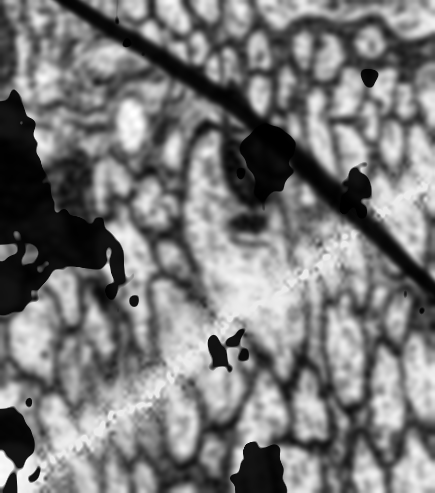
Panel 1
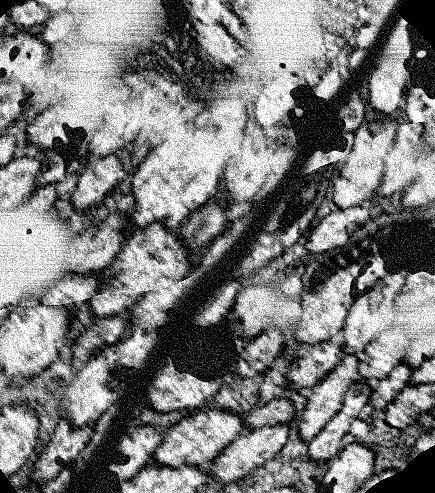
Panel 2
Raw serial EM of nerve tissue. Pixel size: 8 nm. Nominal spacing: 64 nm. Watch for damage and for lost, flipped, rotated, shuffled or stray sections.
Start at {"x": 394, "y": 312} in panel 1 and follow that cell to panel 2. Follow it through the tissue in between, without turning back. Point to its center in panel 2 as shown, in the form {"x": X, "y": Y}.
{"x": 272, "y": 414}

